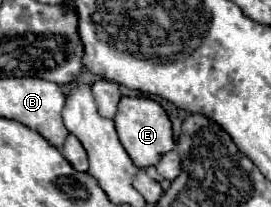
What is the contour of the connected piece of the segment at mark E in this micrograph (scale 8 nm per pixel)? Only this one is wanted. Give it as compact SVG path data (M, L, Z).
M121 97L119 109L117 109L117 115L113 121L115 121L117 133L121 135L121 145L125 147L131 161L141 169L149 167L149 165L157 165L161 155L165 155L167 151L171 151L175 147L171 121L169 121L165 109L149 97Z

